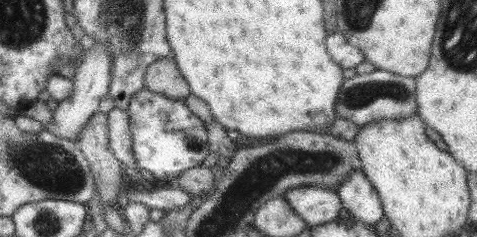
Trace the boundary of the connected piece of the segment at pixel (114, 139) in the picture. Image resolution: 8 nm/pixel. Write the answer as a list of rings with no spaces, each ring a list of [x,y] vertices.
[[[112,107],[107,112],[107,141],[112,154],[124,166],[136,168],[141,172],[131,155],[131,132],[129,131],[129,116],[124,109]]]

